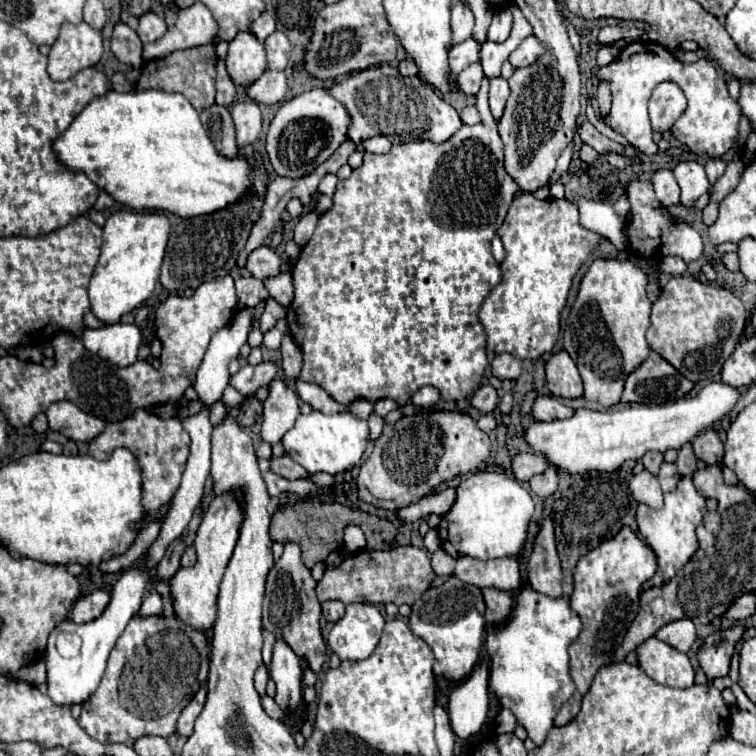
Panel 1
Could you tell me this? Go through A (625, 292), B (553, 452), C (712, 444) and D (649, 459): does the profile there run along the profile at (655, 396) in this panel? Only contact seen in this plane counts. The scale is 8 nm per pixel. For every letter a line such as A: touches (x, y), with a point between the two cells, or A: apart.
A: touches (632, 371)
B: touches (658, 403)
C: apart
D: apart

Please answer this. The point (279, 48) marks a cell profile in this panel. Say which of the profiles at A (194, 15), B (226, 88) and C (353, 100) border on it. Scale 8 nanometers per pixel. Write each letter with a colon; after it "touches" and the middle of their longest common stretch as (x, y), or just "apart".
A: apart
B: apart
C: apart

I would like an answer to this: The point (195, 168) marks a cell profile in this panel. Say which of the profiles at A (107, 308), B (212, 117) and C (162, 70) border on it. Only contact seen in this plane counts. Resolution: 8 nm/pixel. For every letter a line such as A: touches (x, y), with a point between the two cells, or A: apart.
A: touches (149, 210)
B: touches (212, 142)
C: touches (171, 92)

